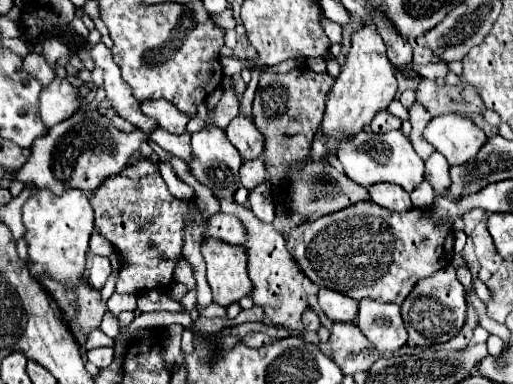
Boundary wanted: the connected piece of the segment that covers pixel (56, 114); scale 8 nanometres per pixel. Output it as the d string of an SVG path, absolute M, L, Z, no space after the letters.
M55 77L47 87L41 89L39 109L47 129L65 121L79 109L79 105L81 103L77 101L77 87L73 87L67 79Z

